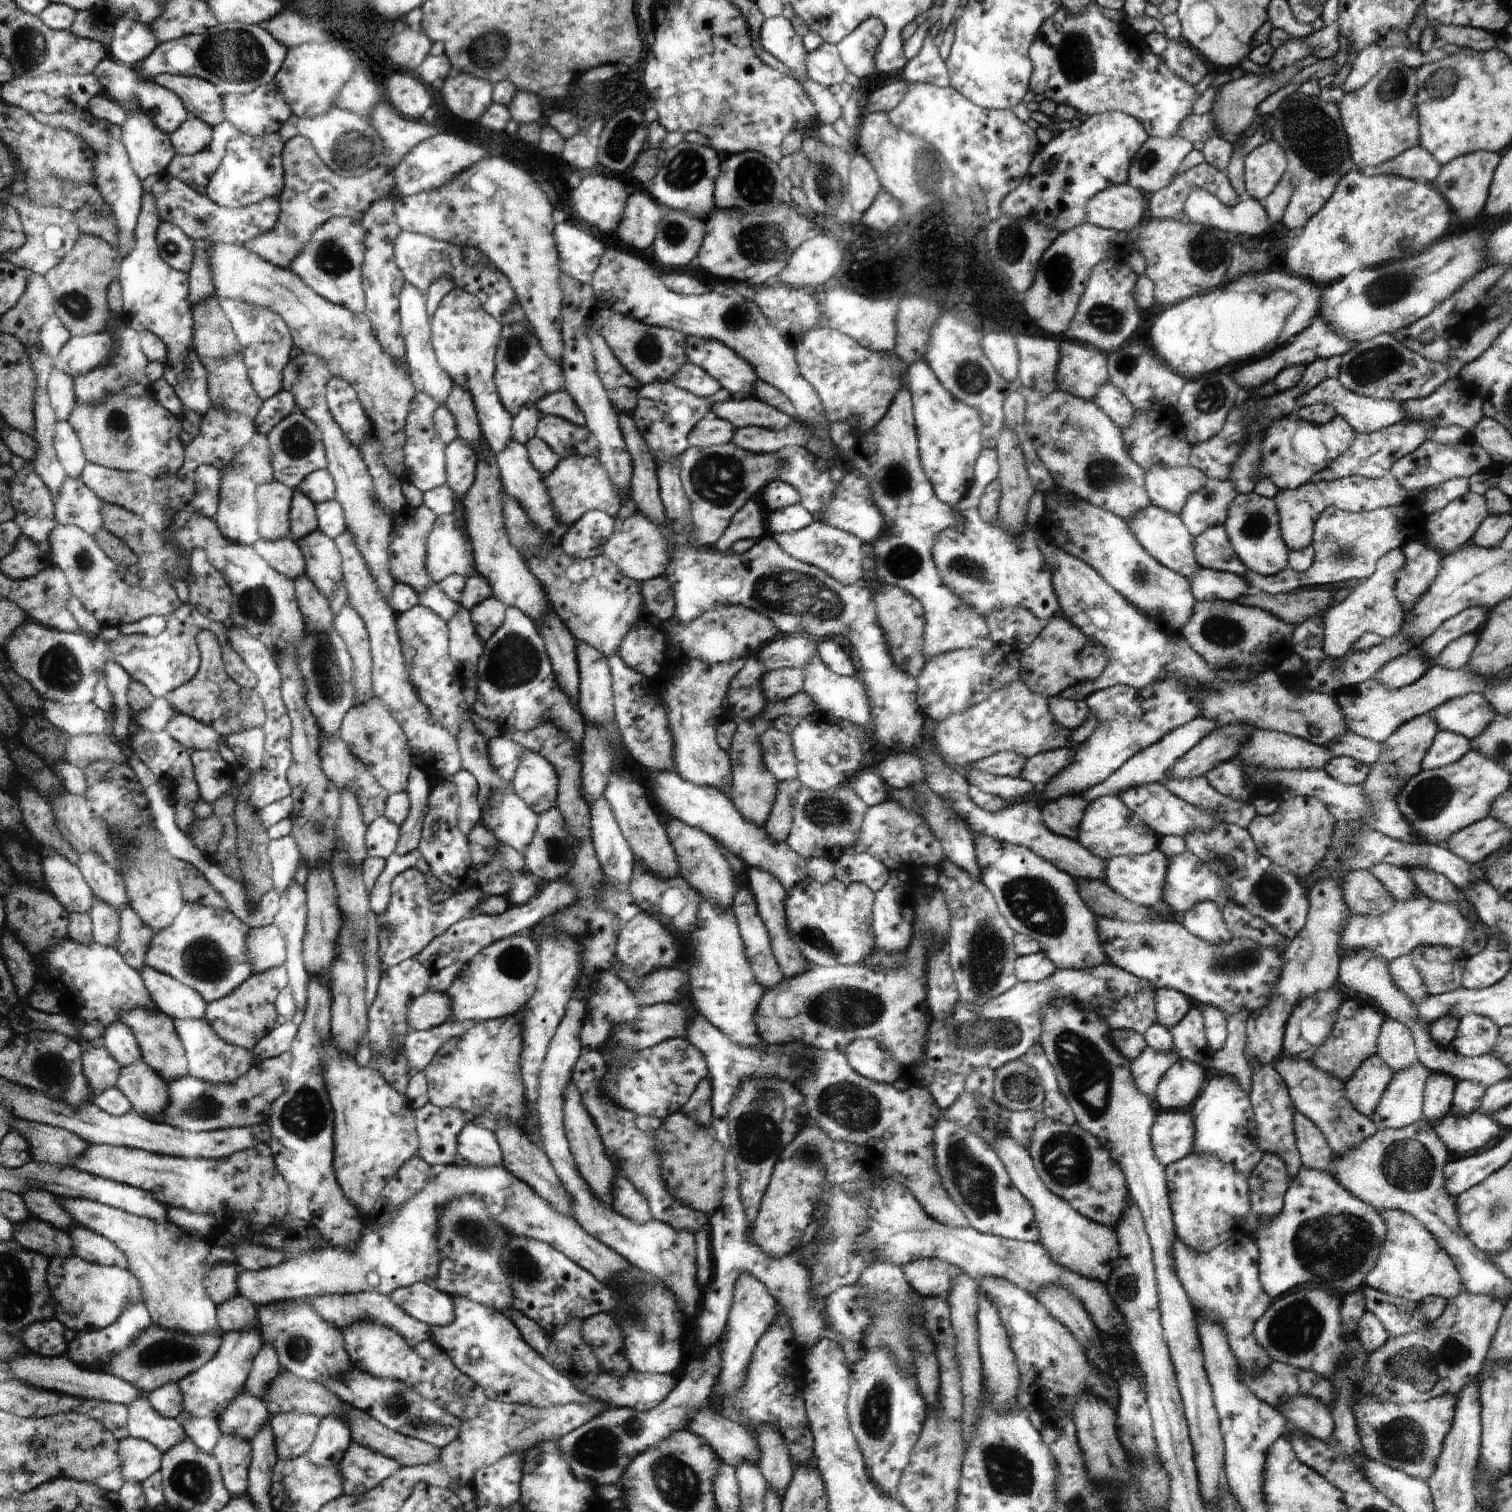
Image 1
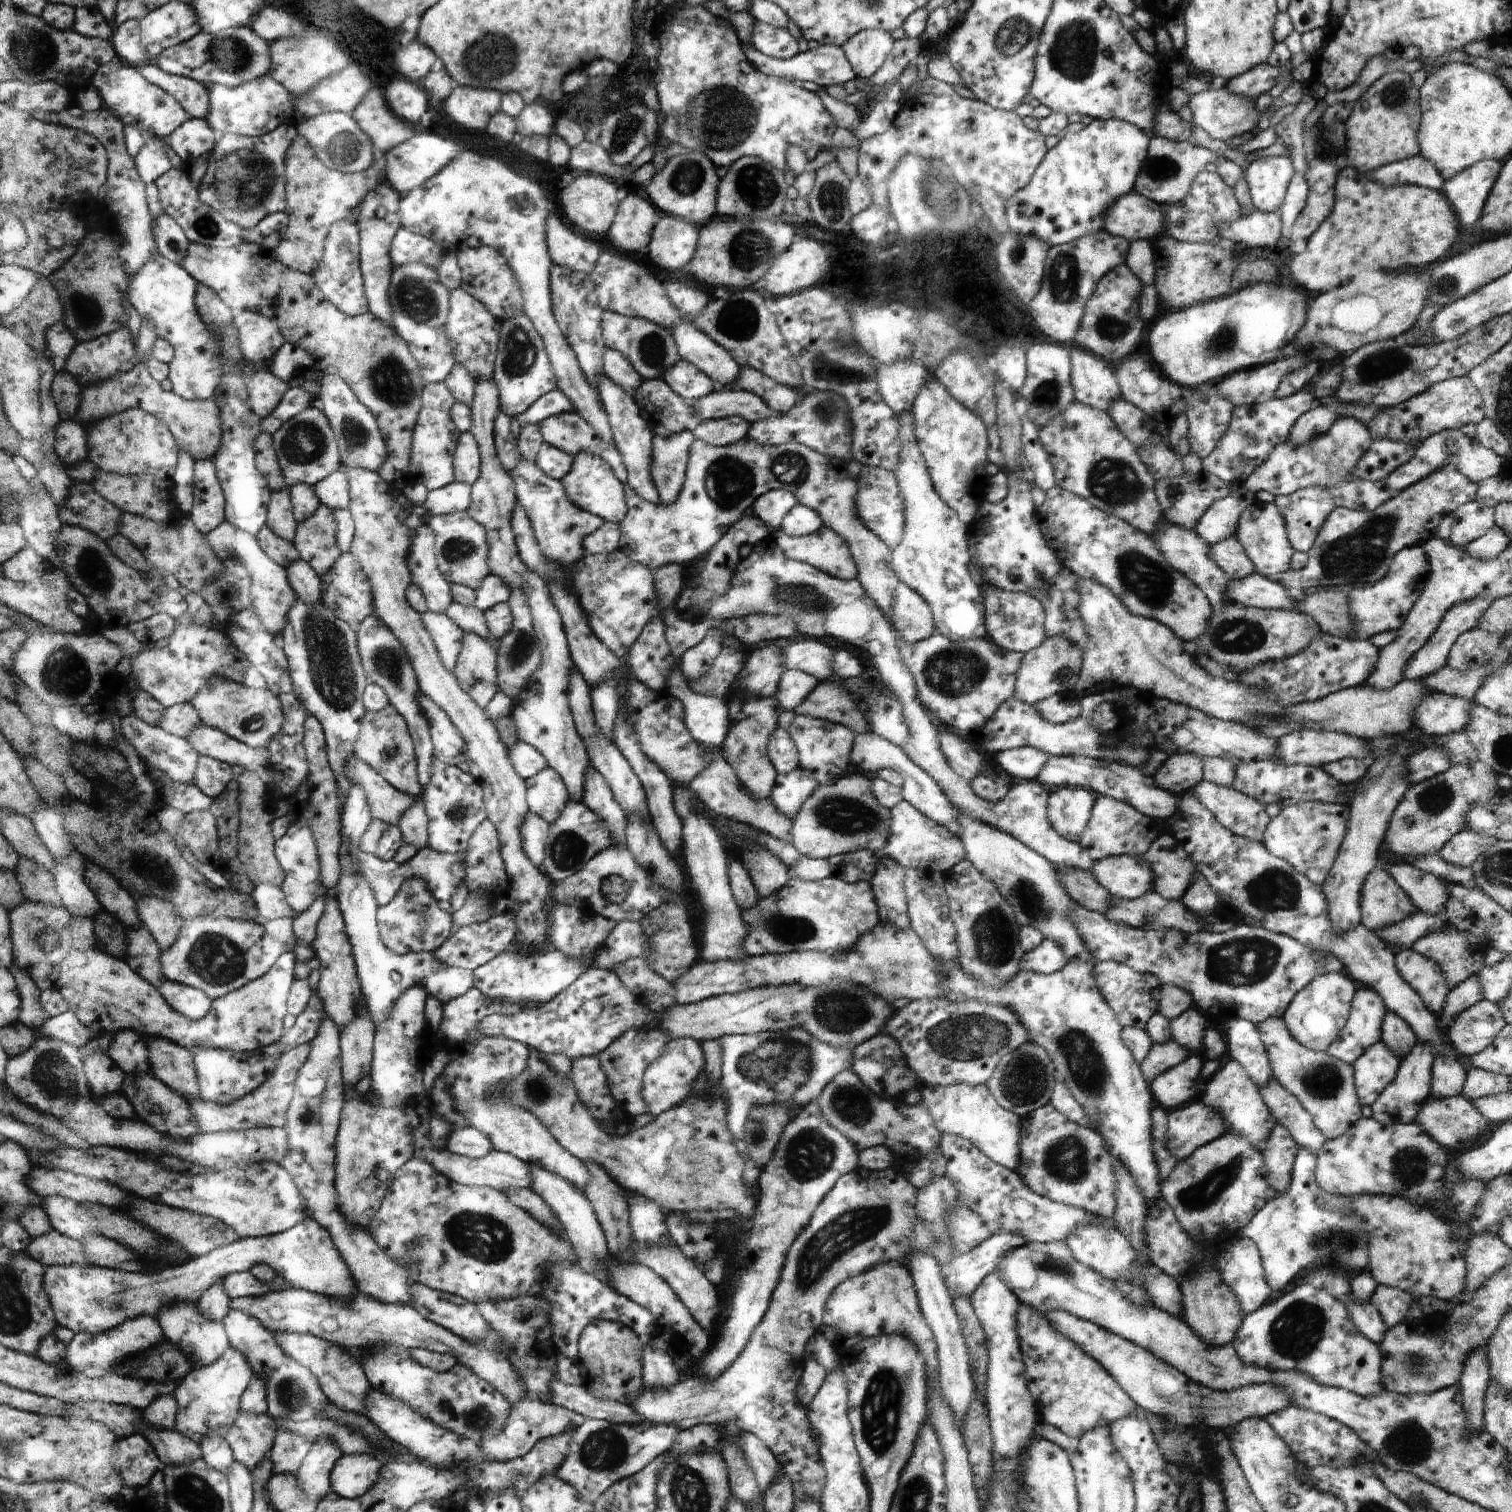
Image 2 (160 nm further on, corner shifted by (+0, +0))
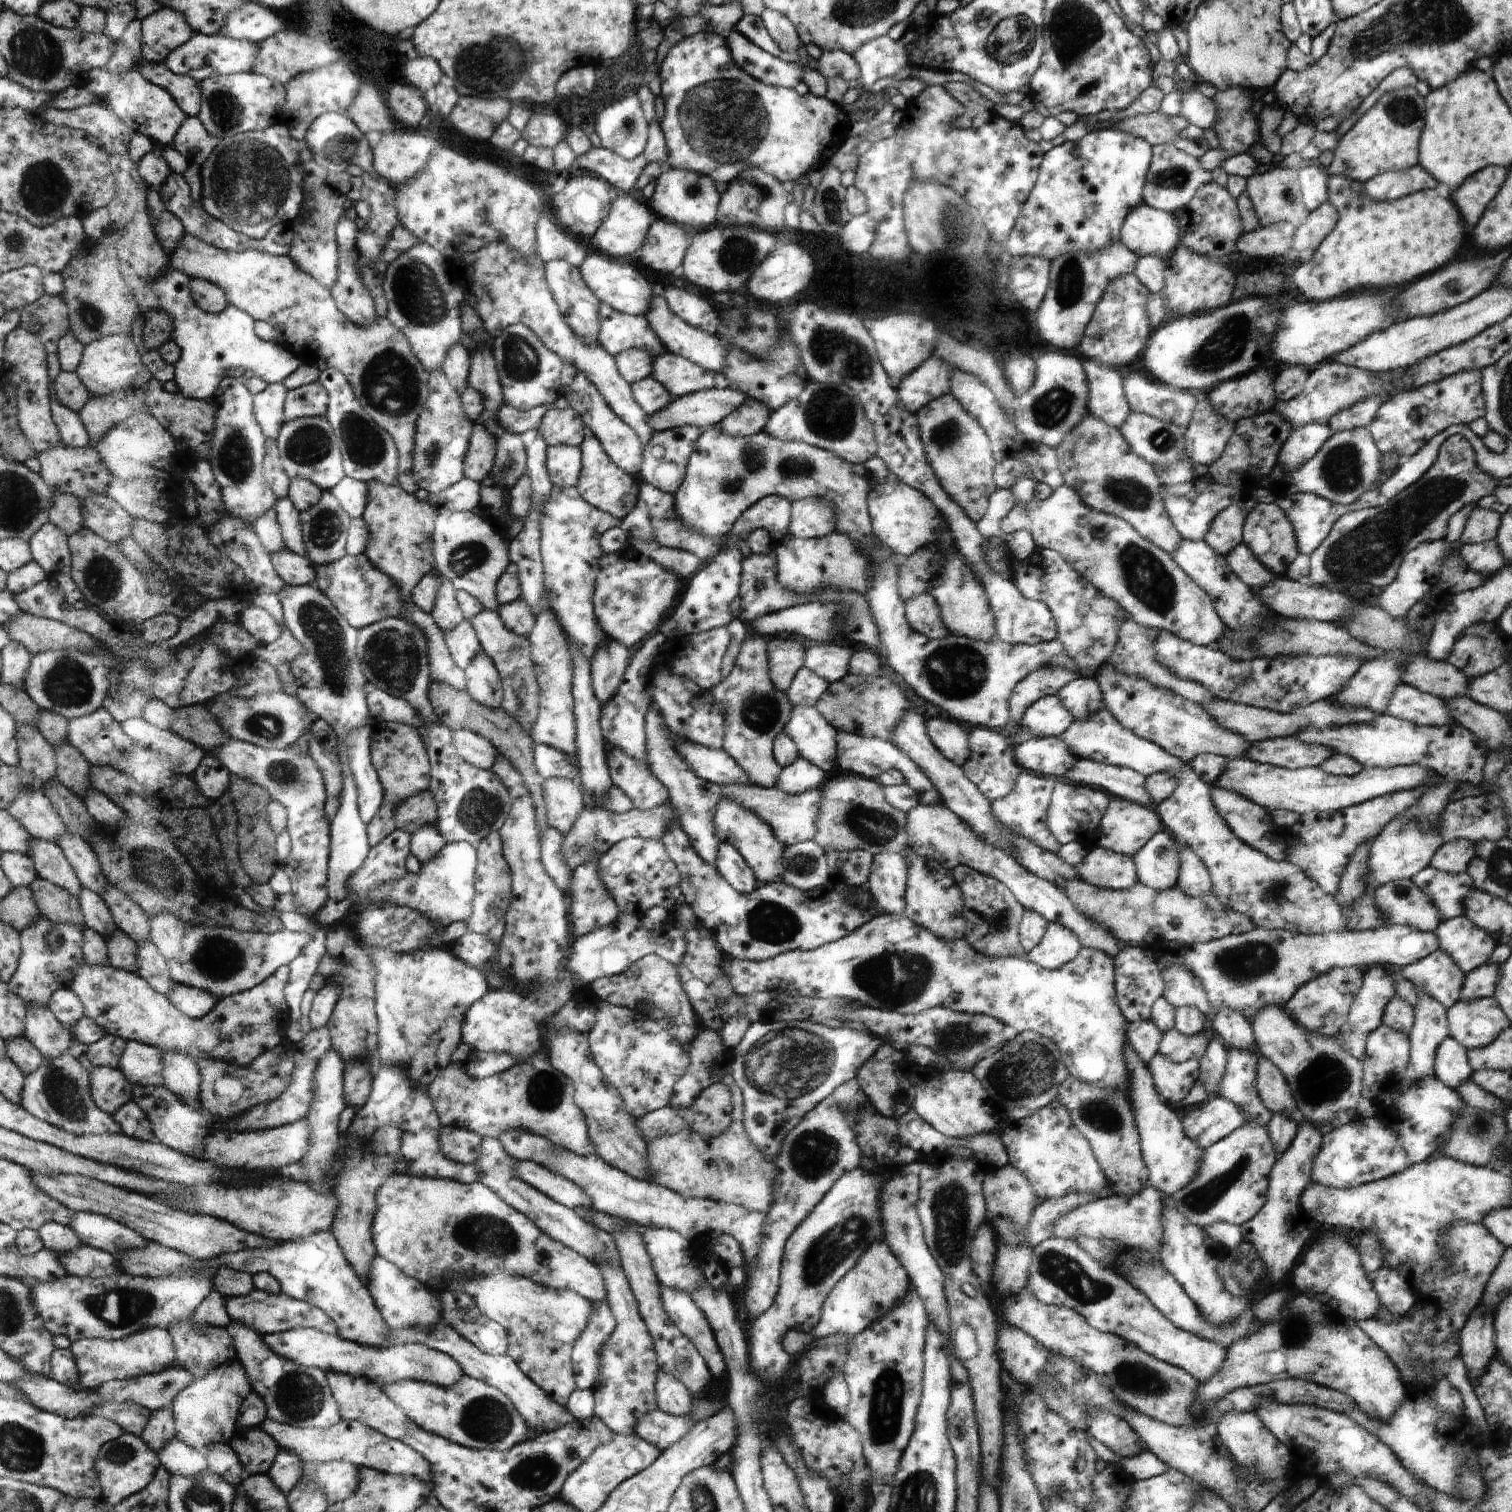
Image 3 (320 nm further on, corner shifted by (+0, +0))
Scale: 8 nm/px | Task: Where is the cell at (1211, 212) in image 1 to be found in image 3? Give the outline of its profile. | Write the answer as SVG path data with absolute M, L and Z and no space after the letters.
M1286 221L1259 226L1238 237L1236 250L1254 259L1281 257L1291 248L1294 231L1295 226Z

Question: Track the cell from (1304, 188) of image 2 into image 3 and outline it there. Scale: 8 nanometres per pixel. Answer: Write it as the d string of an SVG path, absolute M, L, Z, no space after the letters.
M1314 162L1298 170L1302 200L1311 211L1329 200L1328 181L1330 174L1325 168L1326 166L1317 165Z

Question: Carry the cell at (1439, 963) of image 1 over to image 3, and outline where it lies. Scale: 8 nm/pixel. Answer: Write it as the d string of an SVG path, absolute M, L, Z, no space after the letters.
M1460 915L1453 919L1446 919L1434 930L1439 938L1439 948L1448 953L1455 963L1466 973L1488 963L1488 959L1496 948L1497 941L1488 931L1478 928L1466 915Z

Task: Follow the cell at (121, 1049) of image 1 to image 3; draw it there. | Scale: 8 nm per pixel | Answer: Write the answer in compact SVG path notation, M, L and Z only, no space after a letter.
M129 1041L121 1068L135 1086L165 1085L163 1051L157 1046Z

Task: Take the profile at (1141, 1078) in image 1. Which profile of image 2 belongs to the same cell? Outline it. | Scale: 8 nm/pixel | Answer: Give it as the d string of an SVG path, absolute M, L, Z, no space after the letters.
M1174 1039L1166 1044L1153 1043L1148 1057L1140 1064L1142 1075L1151 1083L1192 1054L1194 1053L1178 1045Z

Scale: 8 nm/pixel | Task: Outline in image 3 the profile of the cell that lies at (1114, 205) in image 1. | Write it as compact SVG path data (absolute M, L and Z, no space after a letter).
M1142 204L1137 206L1133 213L1129 214L1125 224L1122 225L1121 242L1138 257L1152 255L1165 261L1175 251L1175 248L1181 244L1181 234L1182 230L1176 217L1169 212Z

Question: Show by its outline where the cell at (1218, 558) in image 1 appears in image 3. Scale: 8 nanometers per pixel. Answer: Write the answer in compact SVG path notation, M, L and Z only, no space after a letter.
M1242 542L1233 548L1225 559L1234 574L1251 589L1256 590L1271 583L1276 575L1263 566L1254 553Z

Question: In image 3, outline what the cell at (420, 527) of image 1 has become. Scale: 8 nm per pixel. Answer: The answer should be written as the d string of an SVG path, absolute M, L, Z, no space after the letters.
M434 574L441 583L437 588L437 597L430 614L437 621L443 632L452 630L465 620L464 612L460 609L460 603L457 601L455 586L440 574Z

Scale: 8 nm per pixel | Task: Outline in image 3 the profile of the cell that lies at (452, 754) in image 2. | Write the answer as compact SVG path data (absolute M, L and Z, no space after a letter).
M454 730L454 746L458 746L458 754L466 758L466 762L474 762L474 766L482 766L490 770L496 764L498 752L488 740L480 738L468 730Z

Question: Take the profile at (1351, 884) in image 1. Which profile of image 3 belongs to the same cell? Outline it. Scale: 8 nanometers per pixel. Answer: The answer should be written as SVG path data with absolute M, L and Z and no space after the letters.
M1412 879L1386 883L1370 893L1385 918L1385 924L1408 925L1422 932L1432 932L1446 920L1434 901Z

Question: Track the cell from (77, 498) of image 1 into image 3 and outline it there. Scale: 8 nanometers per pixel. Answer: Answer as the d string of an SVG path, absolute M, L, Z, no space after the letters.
M108 494L96 495L84 502L86 524L112 542L132 536L134 518Z

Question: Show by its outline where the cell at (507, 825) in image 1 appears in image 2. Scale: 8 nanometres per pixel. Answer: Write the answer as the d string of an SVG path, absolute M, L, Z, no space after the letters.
M530 811L521 829L525 854L537 866L542 866L544 860L544 840L550 830L549 827L550 823L546 823L538 814Z

